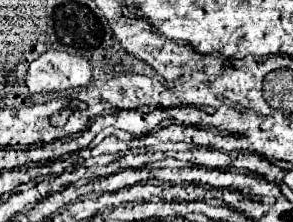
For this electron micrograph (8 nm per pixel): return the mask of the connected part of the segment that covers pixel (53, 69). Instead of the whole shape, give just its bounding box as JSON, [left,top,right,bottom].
[26,50,92,92]

